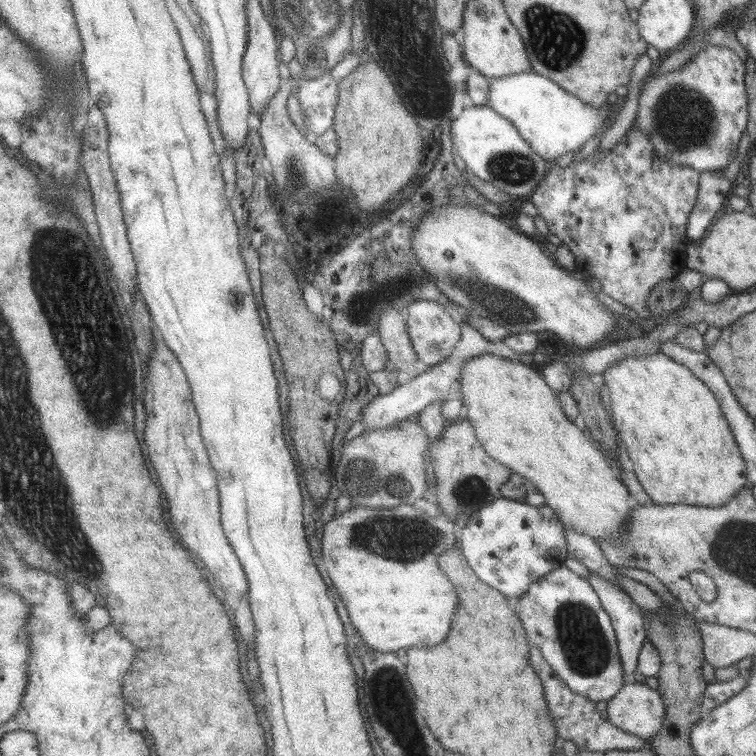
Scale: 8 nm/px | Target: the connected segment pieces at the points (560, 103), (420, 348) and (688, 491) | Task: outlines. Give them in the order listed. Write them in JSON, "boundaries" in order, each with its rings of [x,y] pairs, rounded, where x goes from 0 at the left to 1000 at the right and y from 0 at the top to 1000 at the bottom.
{"boundaries":[[[[689,94],[684,98],[651,103],[649,122],[647,123],[647,140],[676,159],[687,171],[689,181],[705,194],[705,200],[716,205],[725,216],[737,208],[765,200],[776,184],[792,180],[807,167],[804,146],[811,139],[803,136],[792,143],[774,138],[766,128],[747,122],[726,102],[716,97]]],[[[552,397],[541,403],[538,413],[540,438],[553,474],[565,484],[586,480],[597,471],[602,455],[610,450],[610,429],[589,410],[585,399]]],[[[872,464],[811,478],[790,500],[799,512],[810,563],[833,606],[860,667],[952,671],[985,640],[985,615],[964,562],[942,519],[910,487]]]]}

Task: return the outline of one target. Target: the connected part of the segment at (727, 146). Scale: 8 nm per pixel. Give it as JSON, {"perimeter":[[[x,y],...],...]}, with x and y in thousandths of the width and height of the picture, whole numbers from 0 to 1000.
{"perimeter":[[[938,60],[926,66],[919,74],[909,79],[896,93],[885,93],[882,98],[873,98],[865,104],[858,106],[851,112],[851,118],[844,127],[844,144],[841,146],[840,169],[849,172],[851,177],[856,177],[856,183],[864,190],[865,202],[872,209],[888,217],[888,220],[898,220],[906,217],[907,221],[921,225],[923,229],[930,226],[948,226],[962,221],[972,209],[975,189],[987,172],[988,167],[988,131],[984,115],[984,81],[981,81],[968,66],[956,60]]]}

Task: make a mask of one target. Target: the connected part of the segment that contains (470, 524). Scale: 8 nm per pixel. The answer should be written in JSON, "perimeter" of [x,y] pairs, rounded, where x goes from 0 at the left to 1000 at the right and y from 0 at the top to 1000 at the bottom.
{"perimeter":[[[668,657],[659,659],[623,680],[608,708],[607,722],[636,767],[668,784],[672,791],[693,788],[705,771],[726,755],[745,747],[747,737],[751,735],[745,692],[735,677],[724,668],[709,671]]]}

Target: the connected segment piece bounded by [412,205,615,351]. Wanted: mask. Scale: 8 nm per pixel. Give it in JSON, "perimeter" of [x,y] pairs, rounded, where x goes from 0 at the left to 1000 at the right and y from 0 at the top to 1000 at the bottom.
{"perimeter":[[[615,271],[578,275],[558,288],[545,315],[545,329],[552,345],[575,370],[578,381],[591,389],[599,401],[669,431],[676,440],[724,437],[757,462],[767,464],[778,463],[788,450],[795,450],[813,434],[812,413],[790,398],[784,382],[771,378],[771,360],[761,356],[755,365],[745,354],[734,352],[731,344],[721,339],[718,323],[639,276]]]}

